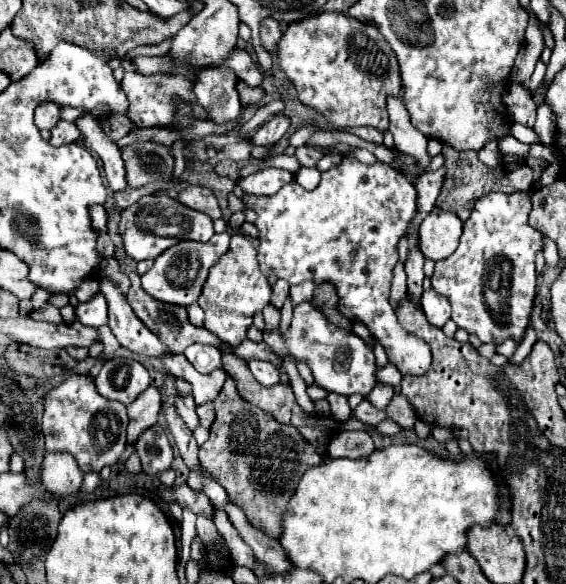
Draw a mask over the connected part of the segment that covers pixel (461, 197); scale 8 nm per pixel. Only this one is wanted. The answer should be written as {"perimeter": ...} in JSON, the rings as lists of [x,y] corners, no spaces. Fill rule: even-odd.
{"perimeter":[[[449,145],[443,147],[443,157],[445,157],[445,167],[449,169],[447,177],[445,177],[445,187],[437,199],[437,207],[443,209],[443,211],[451,211],[451,213],[457,213],[459,219],[467,219],[471,209],[473,209],[473,203],[485,195],[485,193],[491,193],[491,191],[503,191],[503,193],[515,193],[515,191],[531,191],[531,185],[533,185],[533,173],[531,169],[525,165],[525,167],[519,167],[517,171],[507,171],[505,167],[501,169],[491,169],[487,165],[483,165],[479,159],[477,159],[477,153],[475,151],[455,151],[451,149]],[[465,171],[467,175],[463,179],[455,179],[455,173],[461,173]]]}

